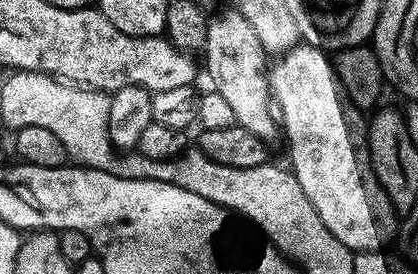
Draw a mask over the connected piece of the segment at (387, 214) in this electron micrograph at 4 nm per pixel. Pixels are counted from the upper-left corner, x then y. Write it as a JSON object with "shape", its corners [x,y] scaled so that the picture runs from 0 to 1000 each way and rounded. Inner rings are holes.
{"shape":[[[720,157],[706,179],[691,179],[687,193],[667,212],[670,237],[648,241],[646,252],[646,321],[658,380],[665,387],[667,423],[675,431],[675,485],[689,496],[689,573],[699,584],[694,599],[696,628],[703,653],[718,672],[718,693],[732,712],[732,726],[742,726],[742,741],[761,770],[761,785],[770,799],[770,814],[780,814],[780,828],[797,858],[813,876],[818,891],[844,916],[900,916],[938,865],[938,832],[947,821],[950,781],[943,774],[938,730],[928,719],[928,701],[909,679],[909,657],[900,646],[900,628],[890,620],[890,566],[880,551],[880,471],[876,442],[868,442],[864,401],[833,365],[789,219],[787,197],[778,182],[734,157]],[[679,266],[699,266],[699,281],[689,281],[679,296]]]}

